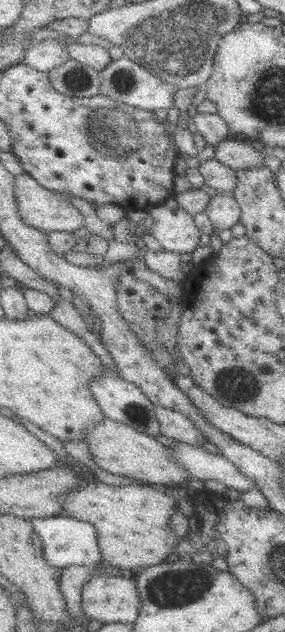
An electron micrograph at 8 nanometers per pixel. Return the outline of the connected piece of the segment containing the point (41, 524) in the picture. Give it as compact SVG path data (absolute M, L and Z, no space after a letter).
M64 516L33 518L31 523L44 540L44 556L49 565L66 568L75 565L93 567L98 563L104 563L98 540L99 532L93 524Z

